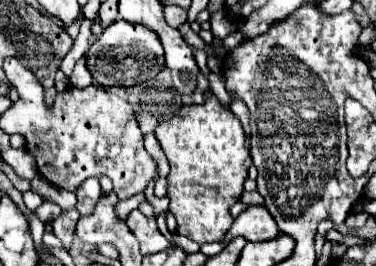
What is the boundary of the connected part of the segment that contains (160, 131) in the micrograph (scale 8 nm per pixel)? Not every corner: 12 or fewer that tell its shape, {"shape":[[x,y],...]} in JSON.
{"shape":[[215,95],[155,131],[177,235],[221,241],[249,149]]}

